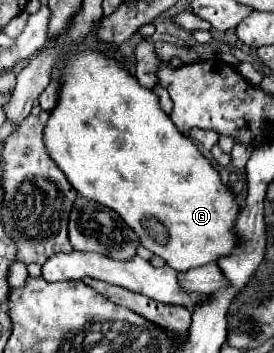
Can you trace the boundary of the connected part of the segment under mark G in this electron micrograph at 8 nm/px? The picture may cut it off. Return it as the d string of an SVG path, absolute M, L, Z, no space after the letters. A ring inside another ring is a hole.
M95 50L77 52L69 60L63 70L59 102L45 126L43 142L77 194L115 210L139 236L141 246L163 258L175 272L217 262L223 256L231 256L231 250L237 248L235 222L239 204L235 194L221 182L219 172L197 146L175 128L161 110L159 98L149 88L143 88L117 60Z

